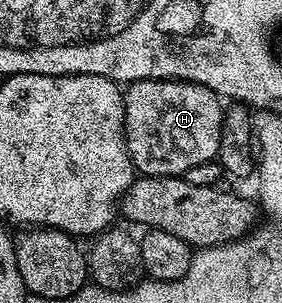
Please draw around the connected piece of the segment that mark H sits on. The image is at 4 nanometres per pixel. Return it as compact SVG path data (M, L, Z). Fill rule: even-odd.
M133 81L123 90L124 94L124 138L128 153L132 156L132 167L145 177L179 177L198 163L217 160L222 123L226 112L221 98L210 87L193 81Z

